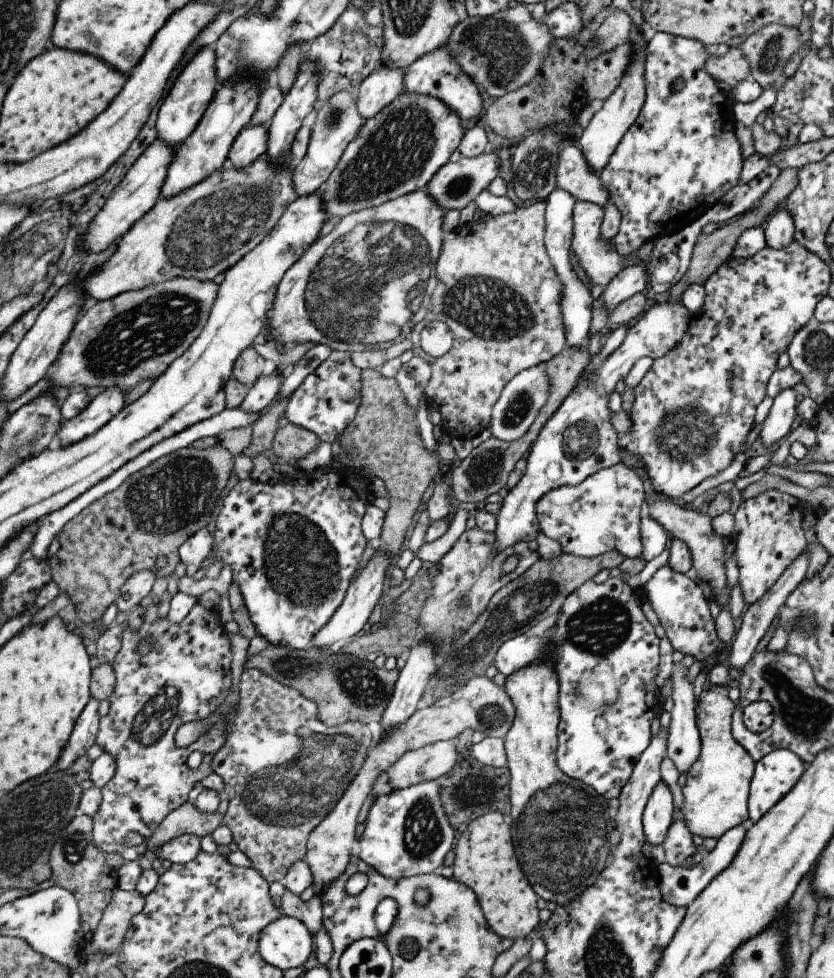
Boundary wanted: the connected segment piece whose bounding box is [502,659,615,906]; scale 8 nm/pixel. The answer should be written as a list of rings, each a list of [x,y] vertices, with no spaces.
[[[541,659],[540,661],[533,661],[530,665],[522,666],[516,671],[513,671],[509,676],[505,677],[504,685],[502,686],[507,698],[511,701],[514,708],[514,717],[510,724],[509,730],[504,734],[504,751],[506,754],[506,767],[508,775],[510,776],[508,791],[509,800],[511,802],[509,810],[509,816],[506,816],[509,825],[510,837],[513,838],[513,848],[515,858],[519,863],[521,872],[525,875],[525,878],[529,881],[531,888],[535,891],[537,896],[543,898],[543,900],[553,902],[555,905],[563,906],[568,903],[574,896],[581,894],[582,890],[585,890],[590,884],[593,884],[595,877],[603,870],[609,863],[611,856],[611,849],[613,844],[613,832],[614,817],[612,815],[611,808],[607,805],[608,799],[603,798],[600,794],[597,794],[593,788],[588,784],[585,784],[582,780],[568,777],[565,773],[559,770],[559,767],[555,764],[555,749],[556,749],[556,736],[557,725],[560,722],[558,717],[558,678],[556,670],[554,669],[554,662],[547,659]]]

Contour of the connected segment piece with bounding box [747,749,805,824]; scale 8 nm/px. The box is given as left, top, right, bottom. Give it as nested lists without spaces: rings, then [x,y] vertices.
[[[787,749],[772,750],[755,762],[747,799],[753,824],[792,789],[804,768],[805,763]]]

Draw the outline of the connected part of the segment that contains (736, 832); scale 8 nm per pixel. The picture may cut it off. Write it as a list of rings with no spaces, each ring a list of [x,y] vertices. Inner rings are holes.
[[[743,823],[726,830],[717,840],[715,846],[687,866],[672,867],[663,862],[657,865],[658,887],[661,898],[673,906],[687,906],[709,882],[713,880],[733,860],[737,848],[741,846],[747,829]]]

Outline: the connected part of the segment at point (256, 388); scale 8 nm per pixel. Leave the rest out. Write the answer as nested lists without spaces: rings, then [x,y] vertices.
[[[272,371],[270,374],[260,376],[252,384],[251,389],[243,397],[239,409],[258,413],[263,411],[275,398],[280,389],[285,372]]]

